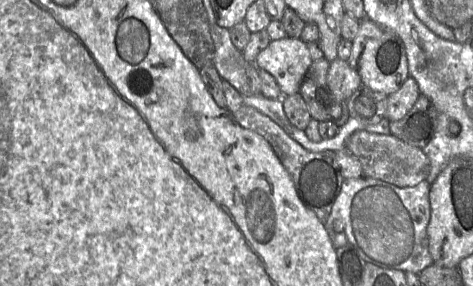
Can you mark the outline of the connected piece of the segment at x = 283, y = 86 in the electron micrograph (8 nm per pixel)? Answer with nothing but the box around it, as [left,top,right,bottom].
[254,36,312,96]

